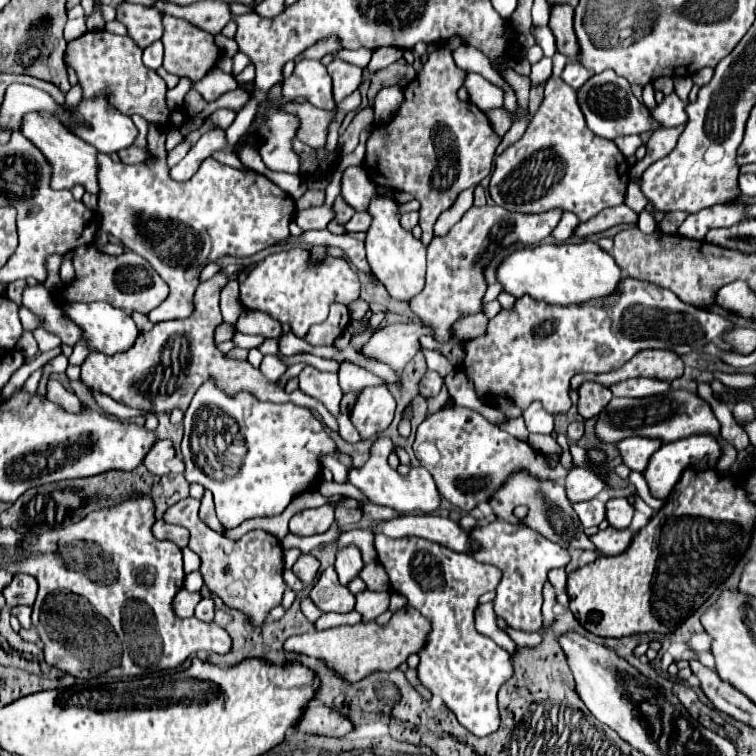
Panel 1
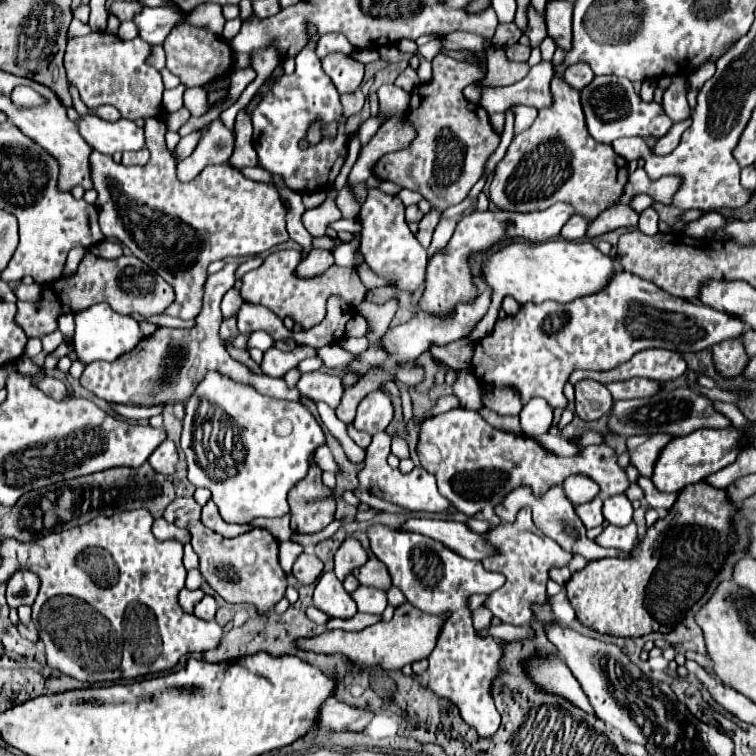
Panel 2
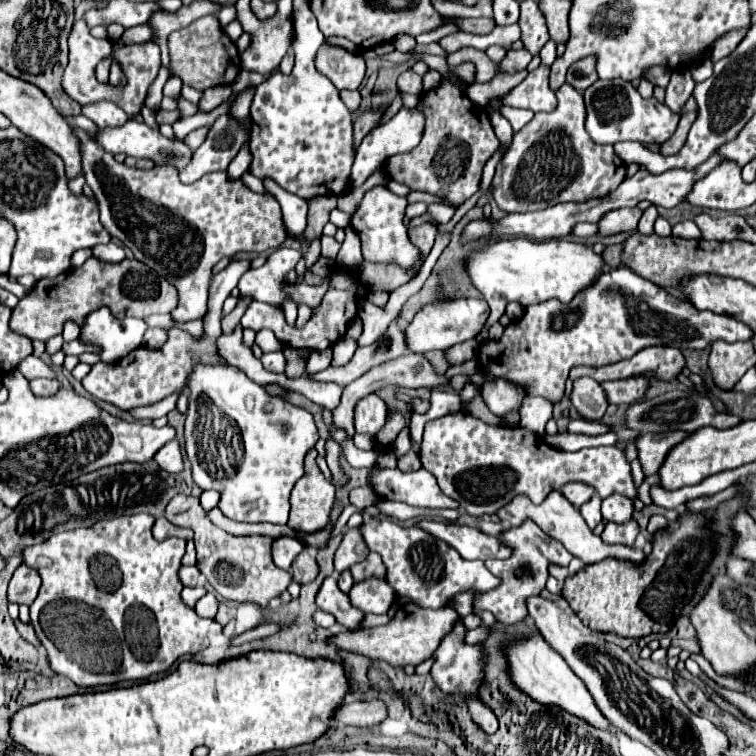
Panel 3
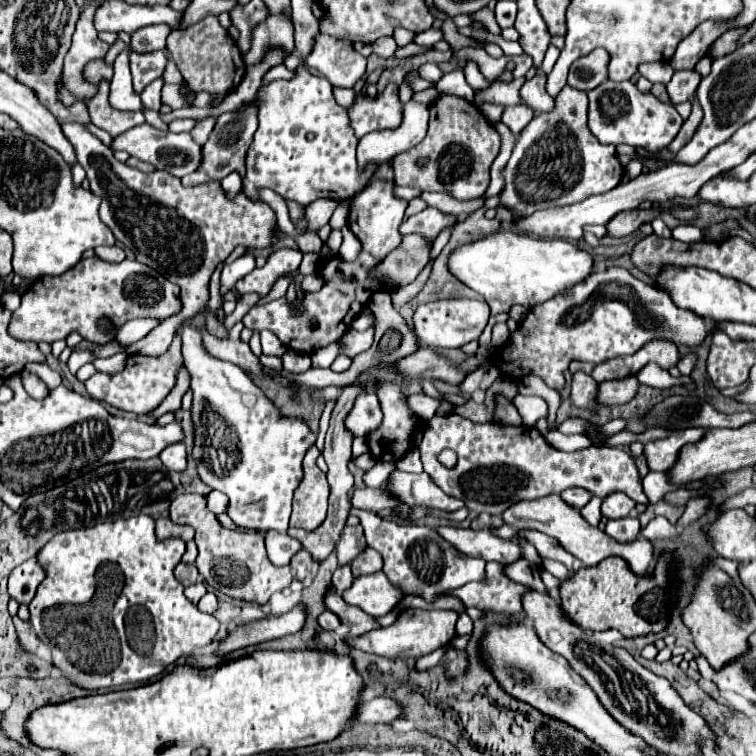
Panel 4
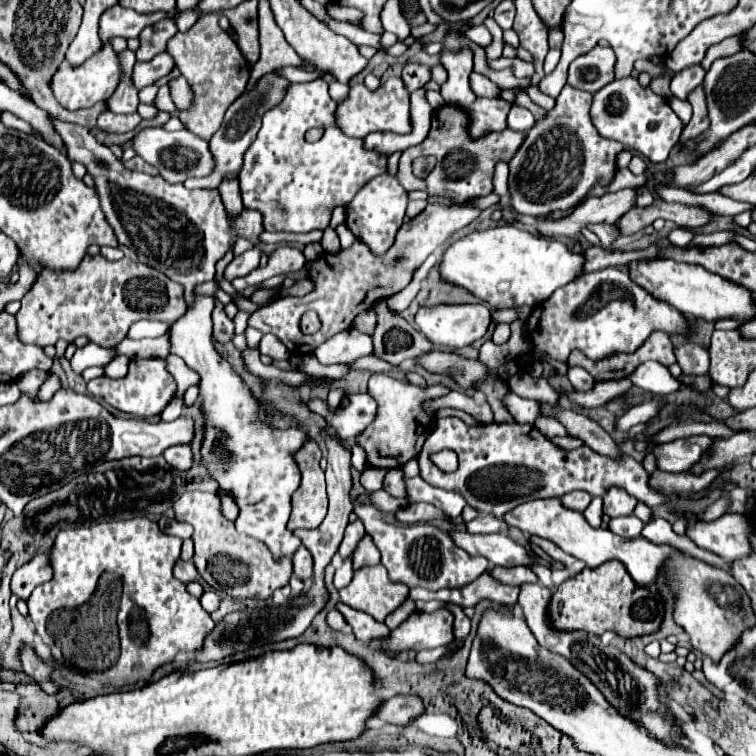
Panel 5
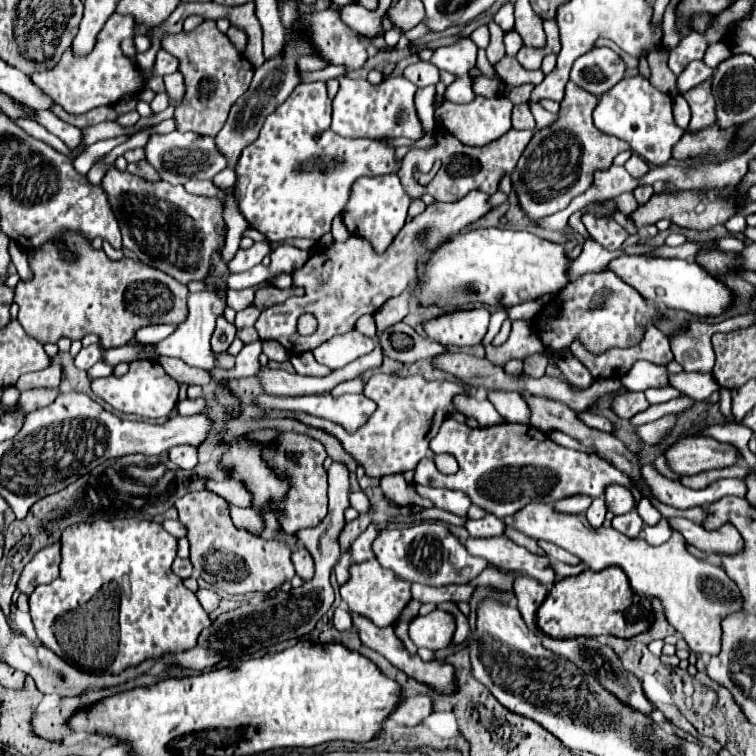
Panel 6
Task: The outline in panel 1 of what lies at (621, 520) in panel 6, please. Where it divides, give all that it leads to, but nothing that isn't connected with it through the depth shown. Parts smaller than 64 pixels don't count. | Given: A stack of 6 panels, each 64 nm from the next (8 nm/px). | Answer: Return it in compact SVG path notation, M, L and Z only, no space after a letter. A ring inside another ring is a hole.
M610 526L606 530L600 530L598 534L590 536L590 542L596 546L598 554L606 554L606 556L612 556L612 554L620 554L628 548L630 540L634 536L634 530L612 530Z

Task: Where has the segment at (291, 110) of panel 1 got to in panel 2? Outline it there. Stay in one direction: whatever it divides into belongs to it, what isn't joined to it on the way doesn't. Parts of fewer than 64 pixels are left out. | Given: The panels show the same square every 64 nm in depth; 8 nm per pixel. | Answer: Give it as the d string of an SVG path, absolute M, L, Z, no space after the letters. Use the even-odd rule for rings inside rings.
M316 120L316 122L312 122L310 124L310 128L308 128L308 132L306 132L306 136L304 136L304 140L308 142L308 144L318 144L322 138L320 138L320 128L322 128L322 122L320 120Z

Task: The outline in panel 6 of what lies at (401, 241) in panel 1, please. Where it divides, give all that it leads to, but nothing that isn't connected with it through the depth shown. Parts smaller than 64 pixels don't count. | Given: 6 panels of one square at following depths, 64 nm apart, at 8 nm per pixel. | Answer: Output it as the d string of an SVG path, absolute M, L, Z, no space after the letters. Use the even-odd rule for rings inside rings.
M386 174L376 178L358 178L356 186L352 188L350 200L342 212L342 220L350 234L366 238L372 244L372 248L378 254L382 254L390 246L394 236L400 232L400 228L404 226L408 206L410 206L410 196L404 192L396 174Z

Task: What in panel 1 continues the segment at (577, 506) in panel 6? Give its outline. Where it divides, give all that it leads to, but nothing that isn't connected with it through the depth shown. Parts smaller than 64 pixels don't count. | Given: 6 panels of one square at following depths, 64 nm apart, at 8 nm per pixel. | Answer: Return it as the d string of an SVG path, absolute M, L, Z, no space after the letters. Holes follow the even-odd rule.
M574 466L568 476L566 476L566 494L570 498L570 502L584 502L584 500L592 500L596 498L606 484L600 480L600 476L596 476L594 472Z

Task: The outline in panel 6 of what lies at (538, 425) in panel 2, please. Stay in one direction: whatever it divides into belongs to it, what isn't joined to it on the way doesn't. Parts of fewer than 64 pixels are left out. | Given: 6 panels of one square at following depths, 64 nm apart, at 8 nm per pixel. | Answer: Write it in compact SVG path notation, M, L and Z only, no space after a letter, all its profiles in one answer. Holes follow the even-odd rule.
M488 392L488 400L508 422L516 424L530 422L530 406L518 392Z

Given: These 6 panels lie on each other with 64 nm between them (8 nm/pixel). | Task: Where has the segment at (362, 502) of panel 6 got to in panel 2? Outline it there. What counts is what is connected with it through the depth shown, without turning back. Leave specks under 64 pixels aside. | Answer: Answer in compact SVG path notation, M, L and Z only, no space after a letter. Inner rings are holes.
M376 524L368 528L368 536L372 552L386 564L392 576L392 586L400 588L412 606L434 616L450 612L446 614L436 646L428 656L428 688L438 698L450 700L460 710L462 720L482 738L492 736L500 726L500 714L492 698L492 682L502 674L500 660L504 652L492 636L480 636L474 630L468 598L472 594L492 594L504 584L504 574L490 572L482 562L462 558L444 548L444 544L424 538L422 534L398 532Z

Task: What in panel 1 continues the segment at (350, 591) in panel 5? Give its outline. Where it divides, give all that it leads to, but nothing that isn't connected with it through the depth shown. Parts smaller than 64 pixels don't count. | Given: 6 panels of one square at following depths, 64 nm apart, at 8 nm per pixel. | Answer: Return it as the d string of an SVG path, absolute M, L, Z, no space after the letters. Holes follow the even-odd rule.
M364 590L362 594L356 594L356 610L362 616L362 622L372 622L376 616L388 610L390 604L390 592L370 592Z

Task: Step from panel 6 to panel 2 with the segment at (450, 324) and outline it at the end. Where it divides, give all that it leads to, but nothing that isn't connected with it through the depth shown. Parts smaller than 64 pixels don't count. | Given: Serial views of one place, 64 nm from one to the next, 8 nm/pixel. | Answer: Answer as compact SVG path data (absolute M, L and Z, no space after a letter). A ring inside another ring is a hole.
M486 290L482 292L476 302L472 304L460 304L456 308L456 314L452 318L432 318L428 314L420 314L416 312L412 316L412 320L408 320L406 324L400 324L400 326L392 326L390 330L386 330L386 334L378 340L378 344L382 346L382 350L396 362L396 364L412 364L422 352L428 350L430 344L448 344L448 342L454 342L454 340L460 340L468 334L468 330L474 328L474 322L478 322L482 318L482 314L488 310L490 306L490 300L492 300L492 292Z

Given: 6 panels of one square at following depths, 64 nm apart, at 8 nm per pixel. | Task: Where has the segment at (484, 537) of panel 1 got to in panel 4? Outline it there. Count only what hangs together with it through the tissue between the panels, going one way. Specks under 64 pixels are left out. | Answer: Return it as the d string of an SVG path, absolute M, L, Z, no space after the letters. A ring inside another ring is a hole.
M518 530L516 542L518 542L520 538L528 540L530 544L534 544L542 560L558 560L558 562L562 562L564 566L572 568L574 556L572 556L570 552L566 552L566 550L560 546L558 540L554 540L554 538L546 536L546 534L540 534L538 530ZM488 562L486 564L486 578L488 582L462 586L456 592L450 592L458 596L466 606L474 606L480 610L516 616L522 614L522 596L530 592L528 586L518 584L510 580L504 574L504 564L500 562Z

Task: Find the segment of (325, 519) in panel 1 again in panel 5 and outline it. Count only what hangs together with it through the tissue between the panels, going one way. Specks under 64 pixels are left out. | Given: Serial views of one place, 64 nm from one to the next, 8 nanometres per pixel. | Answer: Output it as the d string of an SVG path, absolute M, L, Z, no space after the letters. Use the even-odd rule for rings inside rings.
M308 440L304 450L296 454L302 472L302 482L292 496L292 514L290 514L288 530L316 528L324 520L328 498L326 498L324 470L318 464L320 458L322 452L314 440Z

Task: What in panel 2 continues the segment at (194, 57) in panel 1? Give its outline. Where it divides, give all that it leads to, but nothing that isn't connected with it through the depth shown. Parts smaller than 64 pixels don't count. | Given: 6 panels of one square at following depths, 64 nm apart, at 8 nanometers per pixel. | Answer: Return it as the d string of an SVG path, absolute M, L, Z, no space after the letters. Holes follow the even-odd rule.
M182 23L172 29L164 40L166 50L166 68L176 74L186 86L204 86L204 82L212 82L220 74L228 74L232 70L232 48L218 36L208 30L200 30L196 26Z

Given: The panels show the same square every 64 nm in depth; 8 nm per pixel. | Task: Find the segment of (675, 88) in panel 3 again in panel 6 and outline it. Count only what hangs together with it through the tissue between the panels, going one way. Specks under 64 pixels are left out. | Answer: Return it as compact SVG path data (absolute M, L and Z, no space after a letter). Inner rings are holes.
M692 62L684 68L684 72L676 80L676 88L680 94L686 94L690 88L702 84L712 76L712 68L708 68L704 62Z

